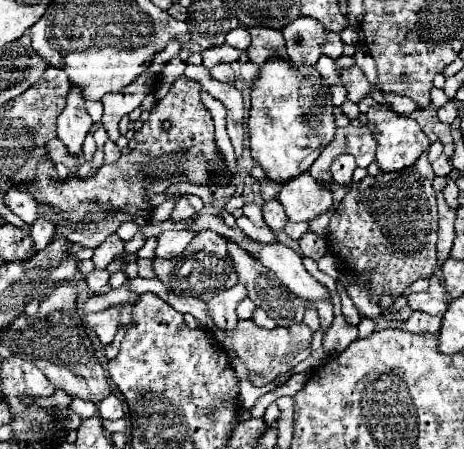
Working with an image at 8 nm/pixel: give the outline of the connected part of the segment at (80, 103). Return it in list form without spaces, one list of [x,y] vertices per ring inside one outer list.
[[[71,89],[67,105],[57,119],[57,137],[63,141],[63,145],[71,155],[81,153],[81,145],[91,125],[93,121],[85,109],[85,101],[79,97],[79,89]]]

